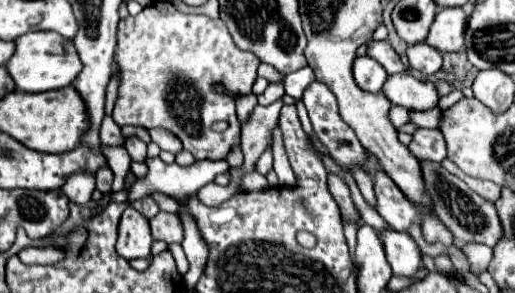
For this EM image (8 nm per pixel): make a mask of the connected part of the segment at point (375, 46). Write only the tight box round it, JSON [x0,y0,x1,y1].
[368,41,404,73]

